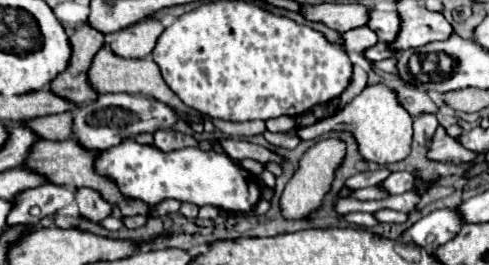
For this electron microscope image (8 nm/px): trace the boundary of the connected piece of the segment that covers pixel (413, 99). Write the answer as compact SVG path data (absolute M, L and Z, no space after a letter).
M397 85L393 87L399 105L403 105L413 117L421 115L421 113L435 113L437 105L427 97L425 91L421 89L411 89L407 85Z

